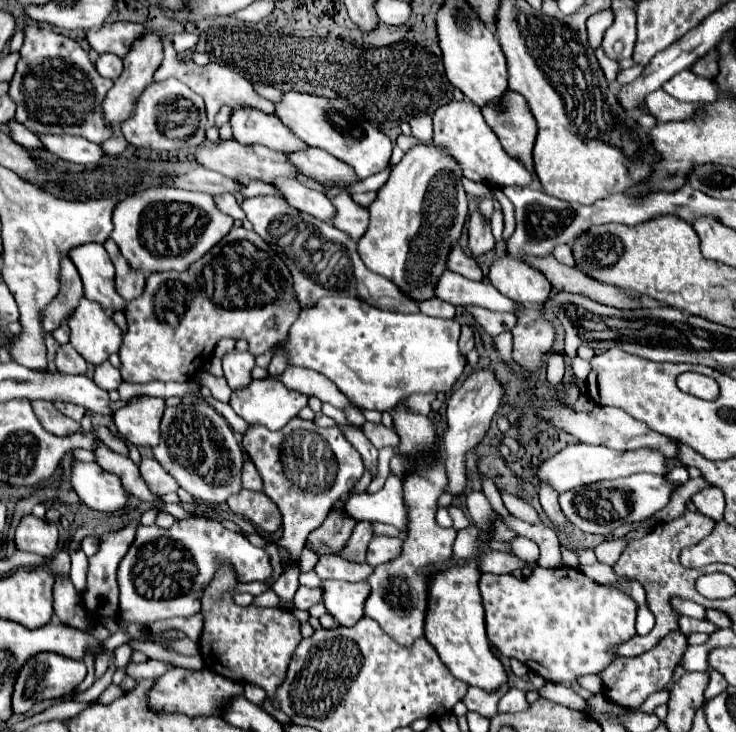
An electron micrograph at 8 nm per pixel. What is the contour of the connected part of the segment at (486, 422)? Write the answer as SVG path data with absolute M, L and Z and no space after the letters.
M490 366L474 368L470 372L470 376L462 382L462 386L452 390L452 394L446 402L448 404L448 408L446 408L448 428L442 436L442 452L444 452L444 464L448 470L448 478L450 478L446 490L452 492L454 496L464 492L464 488L466 488L466 474L464 474L466 458L464 458L464 454L482 442L486 430L492 424L492 416L496 414L496 410L500 408L502 402L504 402L504 386L498 382L498 378Z

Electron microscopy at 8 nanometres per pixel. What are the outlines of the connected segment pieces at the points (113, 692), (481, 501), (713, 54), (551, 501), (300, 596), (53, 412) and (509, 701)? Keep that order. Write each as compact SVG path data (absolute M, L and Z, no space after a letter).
M110 684L102 694L100 694L100 698L98 698L98 702L100 704L110 704L110 702L114 702L116 698L120 698L124 692L120 690L120 686L116 686L116 684Z
M470 492L466 496L466 504L468 504L468 512L470 512L470 518L472 522L480 522L480 518L484 518L484 514L488 514L488 506L490 502L486 500L486 496L482 492Z
M710 50L706 52L702 58L698 58L690 70L702 78L716 78L718 74L718 52L716 50Z
M540 482L540 486L538 486L538 498L540 498L540 504L542 504L546 516L556 524L558 530L564 530L566 518L560 512L560 506L558 506L558 492L552 486Z
M300 586L296 596L294 596L294 608L298 610L308 610L310 606L318 604L320 602L320 590L322 588L306 588L306 586Z
M35 400L32 401L32 408L36 418L40 420L40 424L42 424L48 432L52 432L52 434L56 434L56 436L70 436L70 434L74 434L74 432L82 432L80 422L74 422L72 418L60 414L60 412L52 406L52 402Z
M510 688L498 702L498 712L524 712L528 710L528 700L524 690Z

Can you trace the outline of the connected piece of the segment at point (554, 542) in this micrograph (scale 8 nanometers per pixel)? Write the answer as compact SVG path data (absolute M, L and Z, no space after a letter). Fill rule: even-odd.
M506 516L504 524L518 536L530 538L532 542L538 544L540 548L540 566L544 568L556 568L562 566L562 558L560 558L560 542L558 536L552 528L544 526L542 522L538 524L528 524L516 516Z

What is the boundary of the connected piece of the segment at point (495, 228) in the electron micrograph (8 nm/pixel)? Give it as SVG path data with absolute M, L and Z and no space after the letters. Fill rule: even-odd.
M501 209L494 210L491 217L491 228L496 242L500 242L502 240L502 233L504 229L503 211Z

